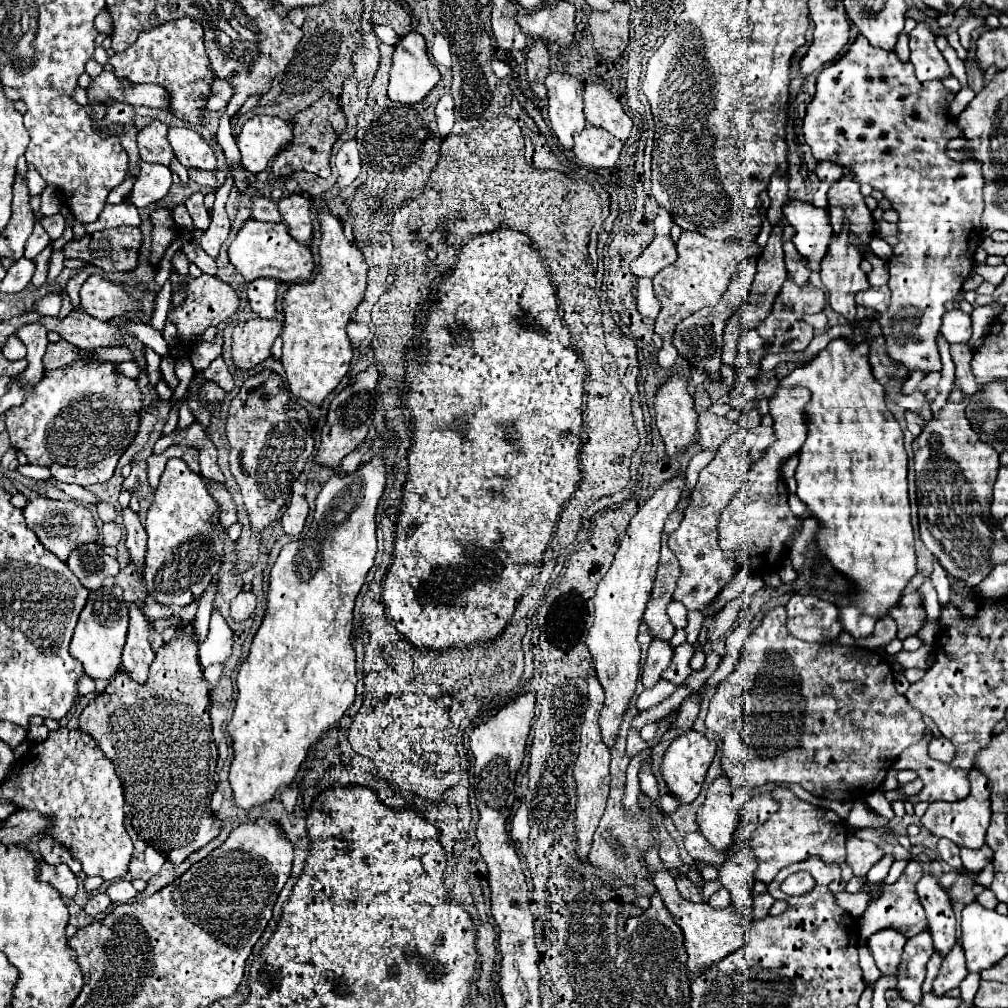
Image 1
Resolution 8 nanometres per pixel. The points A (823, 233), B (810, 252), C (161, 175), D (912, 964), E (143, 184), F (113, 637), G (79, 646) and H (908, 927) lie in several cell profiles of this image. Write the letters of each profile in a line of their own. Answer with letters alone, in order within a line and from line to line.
A B
C E
D
F G
H

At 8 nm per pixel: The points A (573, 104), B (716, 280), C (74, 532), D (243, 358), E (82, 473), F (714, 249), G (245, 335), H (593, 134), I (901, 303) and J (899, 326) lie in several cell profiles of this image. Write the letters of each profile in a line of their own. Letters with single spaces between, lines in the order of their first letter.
A
B F
C
D G
E
H
I J

